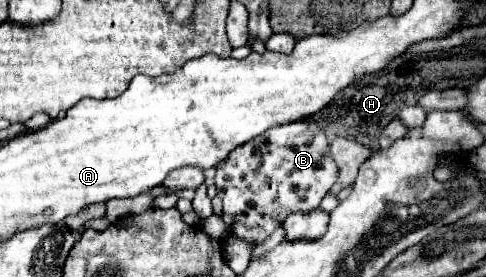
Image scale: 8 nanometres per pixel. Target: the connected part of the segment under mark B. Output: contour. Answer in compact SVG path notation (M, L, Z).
M299 120L295 124L283 124L283 128L271 128L263 136L257 136L255 140L249 140L247 144L241 144L231 152L225 164L217 168L215 174L215 186L217 196L223 200L223 220L229 226L231 234L235 234L239 240L245 240L249 244L263 244L291 212L311 212L315 210L323 196L329 192L329 188L337 180L337 166L329 156L329 142L325 134L311 122L311 120Z

